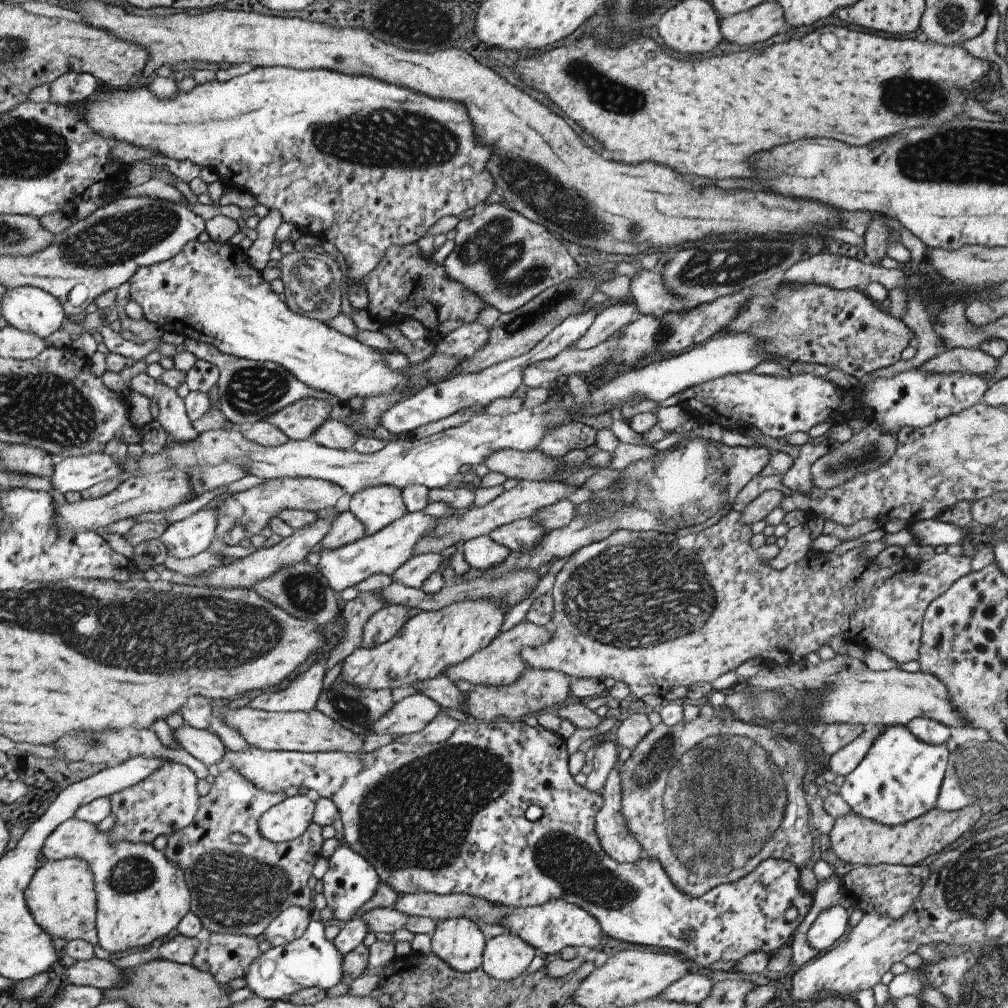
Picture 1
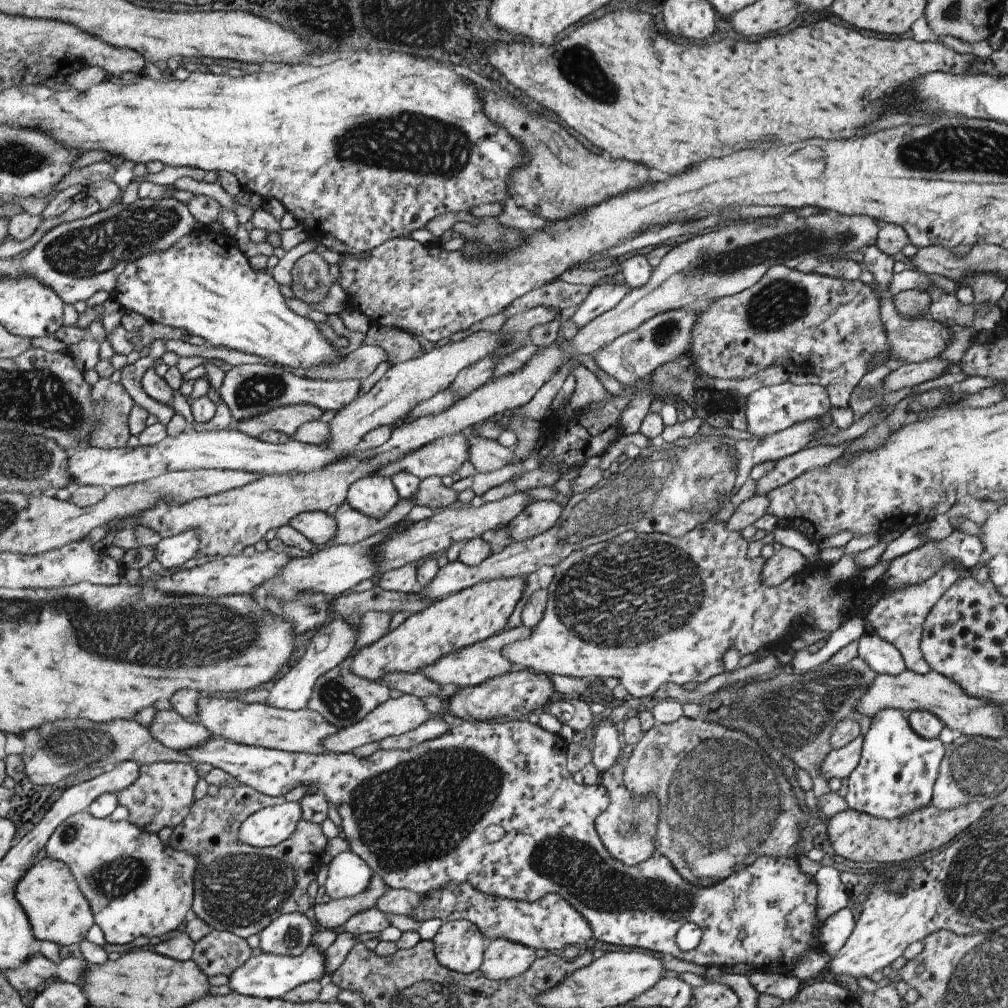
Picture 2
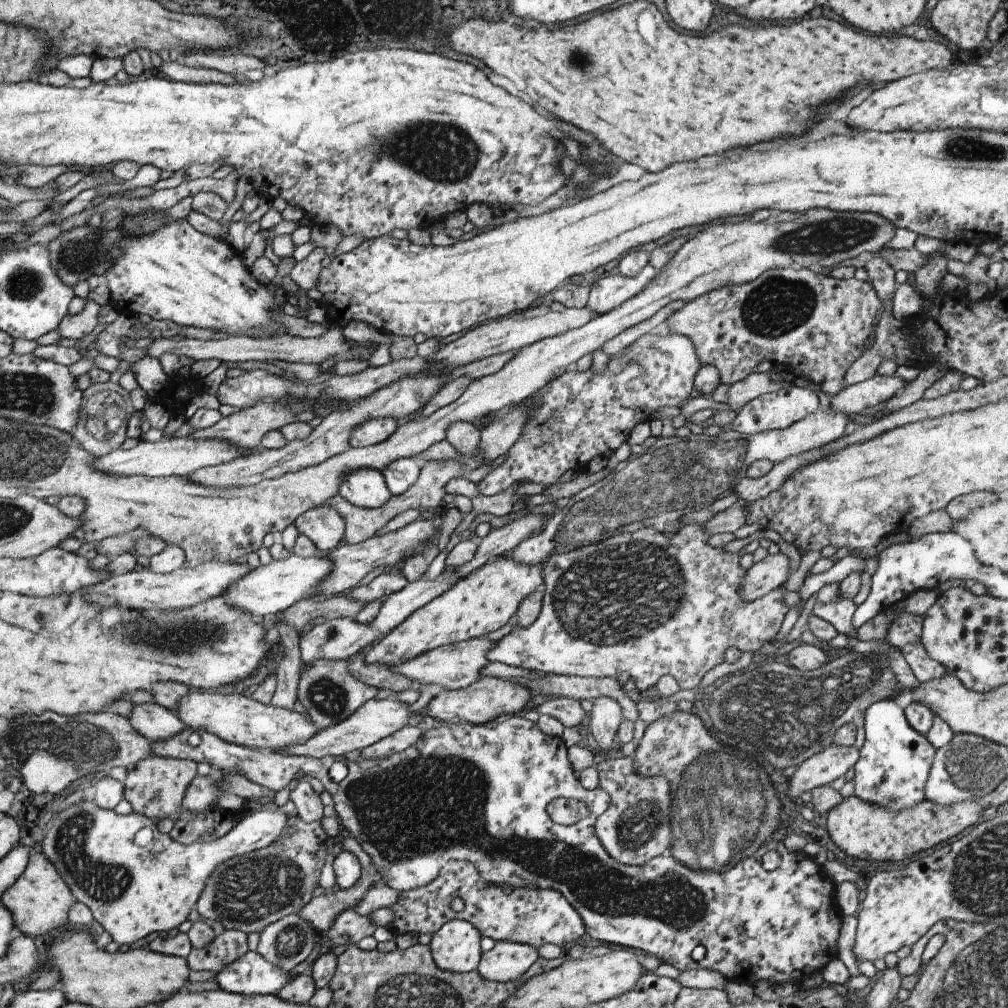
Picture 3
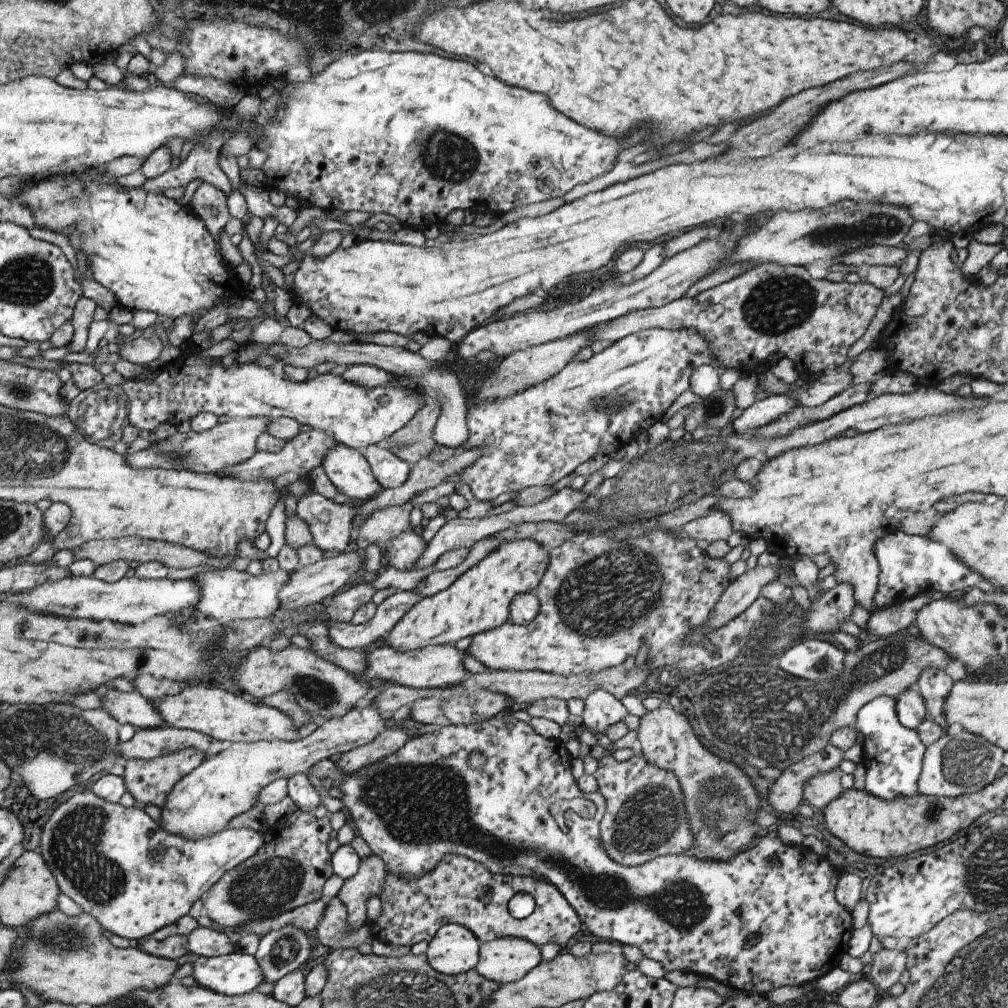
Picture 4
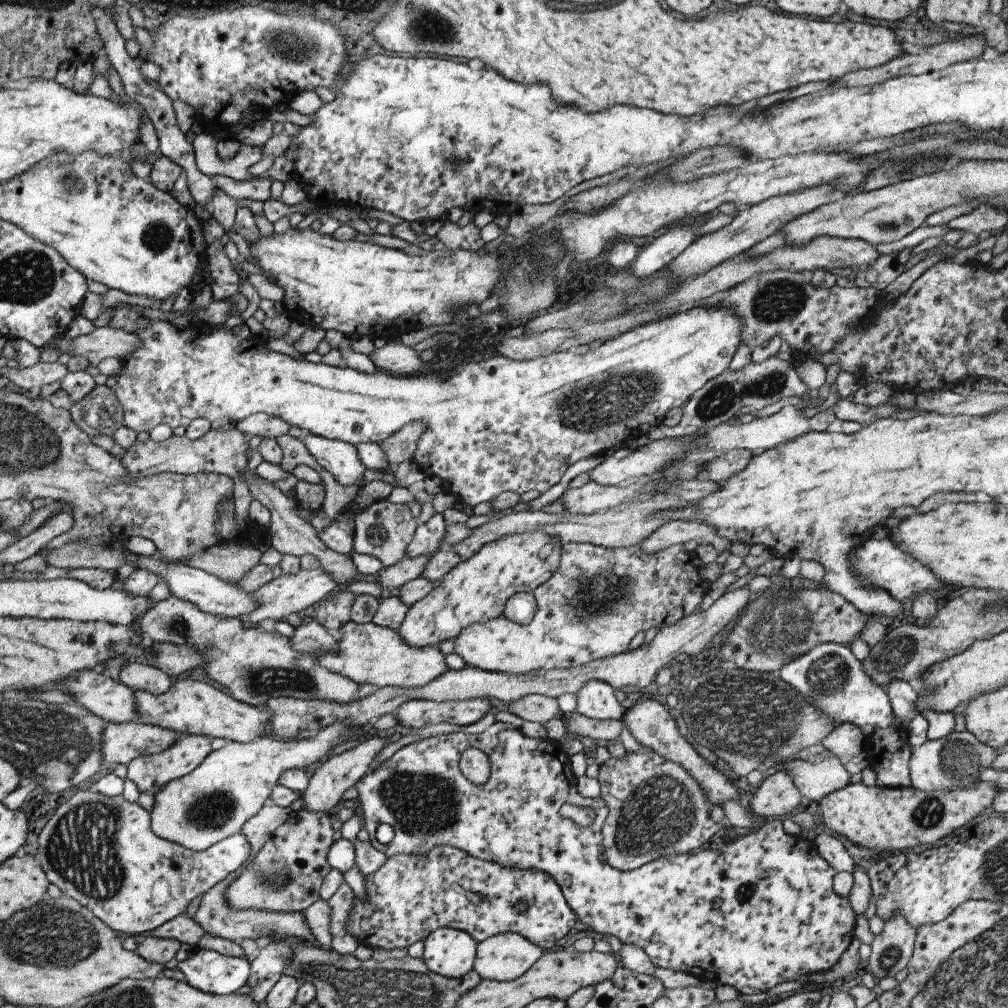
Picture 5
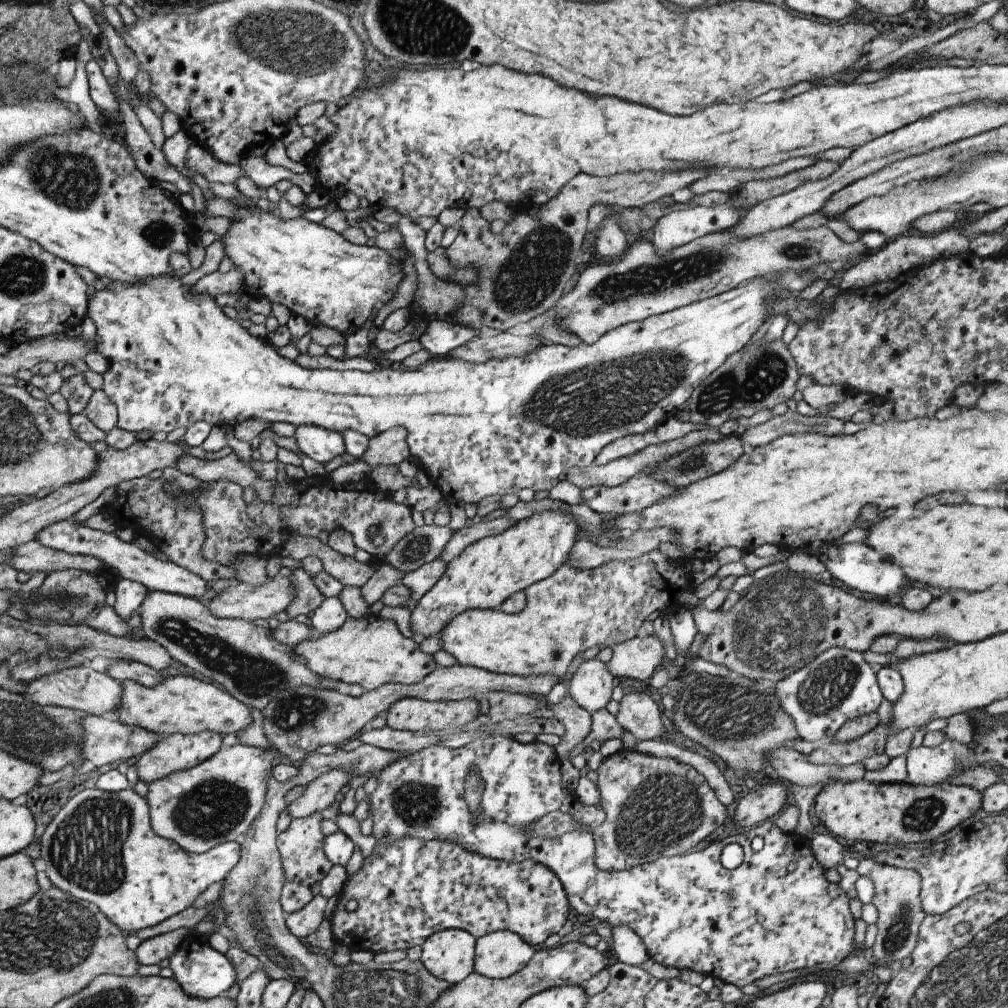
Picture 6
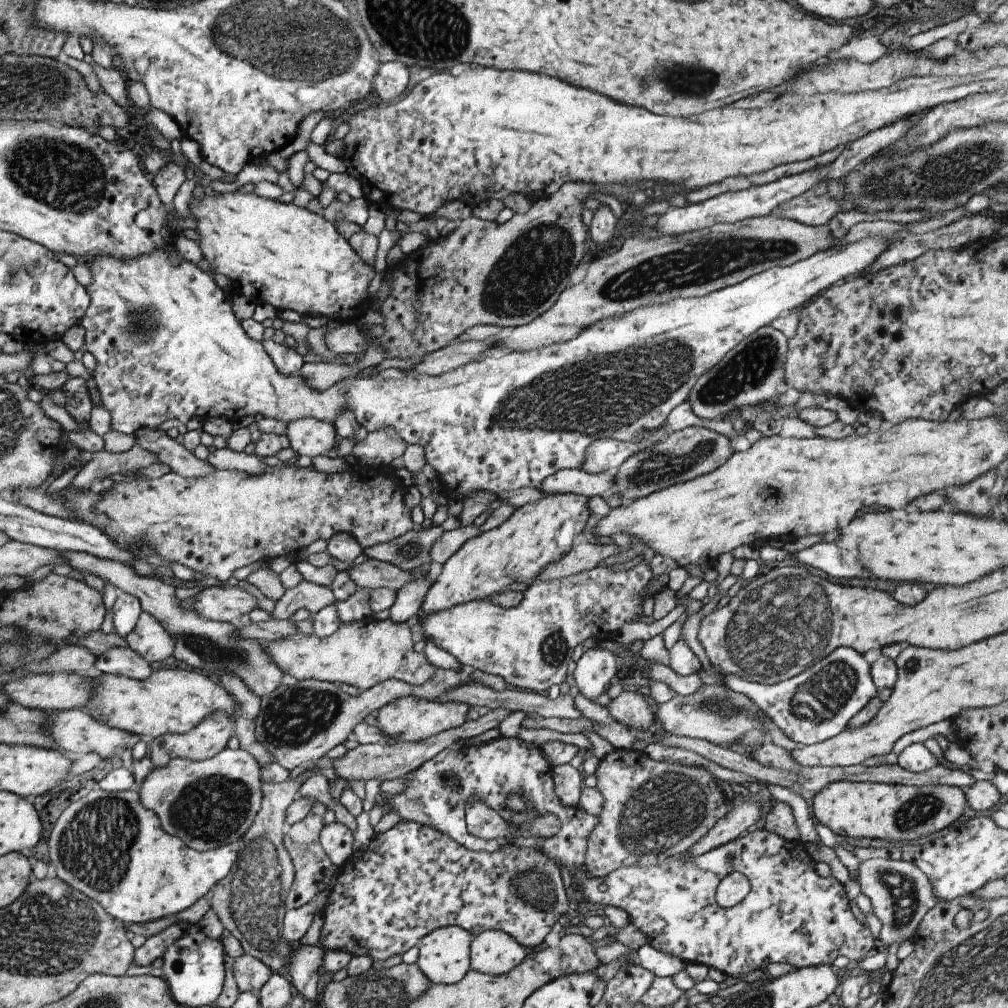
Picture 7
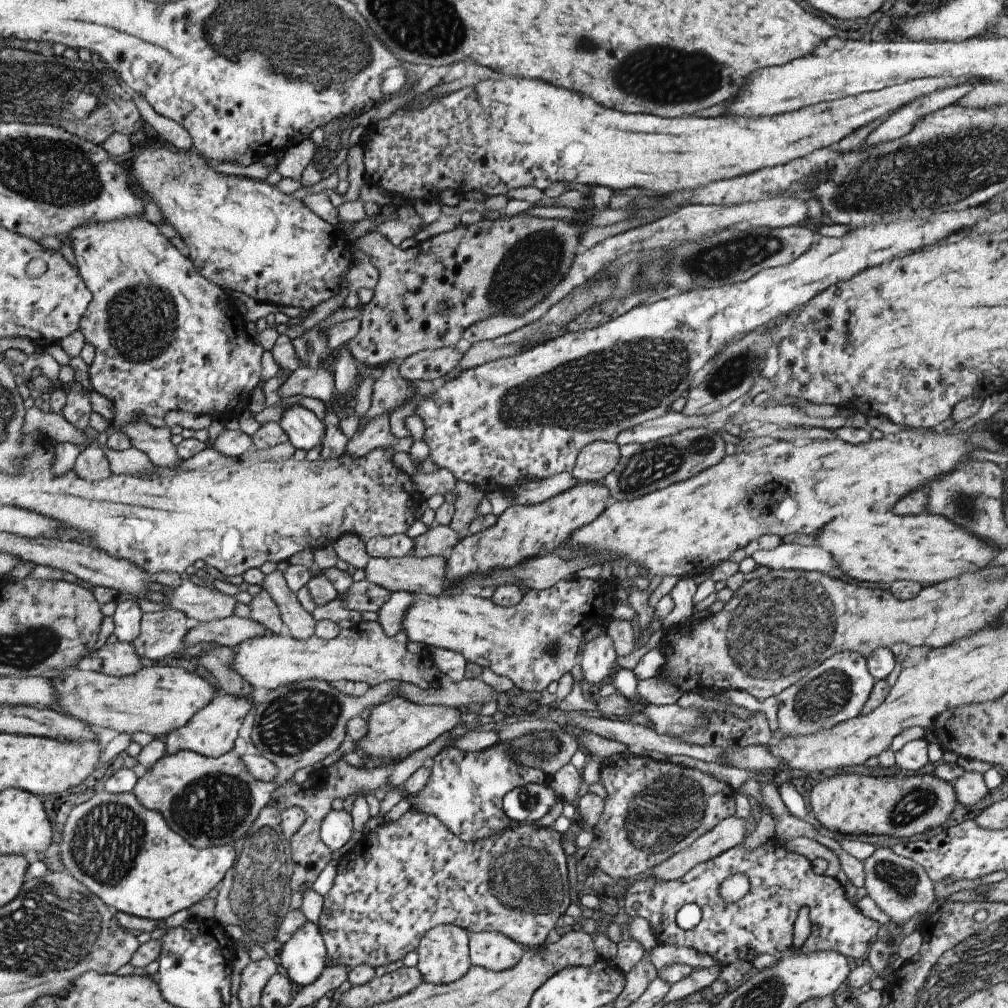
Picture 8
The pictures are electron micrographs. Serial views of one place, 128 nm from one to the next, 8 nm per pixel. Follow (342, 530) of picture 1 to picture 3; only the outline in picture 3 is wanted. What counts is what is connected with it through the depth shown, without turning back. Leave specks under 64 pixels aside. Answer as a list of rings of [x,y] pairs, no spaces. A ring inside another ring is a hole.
[[[528,398],[526,402],[518,404],[505,409],[502,416],[494,418],[486,428],[482,429],[479,438],[479,451],[475,455],[458,455],[457,458],[439,460],[439,461],[426,461],[424,466],[421,467],[416,482],[399,495],[392,495],[386,503],[378,508],[360,508],[359,506],[350,504],[343,496],[334,495],[328,502],[331,507],[334,507],[345,520],[345,535],[344,540],[350,544],[360,544],[362,541],[368,540],[375,536],[375,534],[394,516],[408,510],[409,508],[416,508],[421,511],[436,508],[438,505],[444,505],[442,496],[446,494],[445,486],[450,479],[462,478],[471,473],[476,468],[490,464],[492,460],[496,460],[498,456],[506,453],[507,450],[517,441],[521,435],[521,428],[525,425],[529,408],[534,399]]]

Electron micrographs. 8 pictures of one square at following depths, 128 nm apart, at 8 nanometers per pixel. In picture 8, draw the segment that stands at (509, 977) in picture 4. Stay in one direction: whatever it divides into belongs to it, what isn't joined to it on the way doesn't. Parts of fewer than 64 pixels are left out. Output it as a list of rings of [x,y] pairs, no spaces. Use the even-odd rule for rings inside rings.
[[[496,931],[471,933],[469,955],[472,965],[491,971],[505,971],[512,968],[522,958],[525,947],[515,943],[505,934]]]

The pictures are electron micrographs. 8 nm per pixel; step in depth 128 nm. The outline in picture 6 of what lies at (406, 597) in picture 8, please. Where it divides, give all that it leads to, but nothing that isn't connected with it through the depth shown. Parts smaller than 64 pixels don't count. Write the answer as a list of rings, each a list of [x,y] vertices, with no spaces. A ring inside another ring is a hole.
[[[440,558],[434,559],[432,562],[423,564],[420,568],[414,569],[413,571],[407,572],[401,578],[400,584],[407,587],[409,590],[409,604],[410,606],[400,606],[406,607],[408,609],[414,608],[415,604],[436,584],[436,581],[445,573],[447,564]]]

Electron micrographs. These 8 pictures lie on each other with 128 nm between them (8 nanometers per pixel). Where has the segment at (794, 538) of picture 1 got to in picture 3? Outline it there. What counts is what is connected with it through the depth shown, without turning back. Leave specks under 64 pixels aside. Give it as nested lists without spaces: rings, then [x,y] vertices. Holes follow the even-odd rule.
[[[785,554],[767,555],[763,560],[753,564],[745,572],[738,587],[739,597],[744,602],[767,598],[770,592],[782,587],[788,579],[789,559]]]

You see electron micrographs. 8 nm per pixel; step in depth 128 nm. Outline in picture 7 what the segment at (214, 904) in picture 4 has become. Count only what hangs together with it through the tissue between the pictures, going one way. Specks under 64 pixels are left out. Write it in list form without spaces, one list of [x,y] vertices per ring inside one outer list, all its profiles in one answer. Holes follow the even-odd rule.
[[[316,798],[316,802],[311,806],[310,812],[296,824],[286,828],[283,839],[284,847],[292,860],[295,869],[295,878],[290,888],[288,897],[284,902],[287,909],[298,909],[311,902],[318,894],[318,884],[331,870],[333,863],[326,852],[322,849],[319,835],[324,826],[324,814],[327,806]]]

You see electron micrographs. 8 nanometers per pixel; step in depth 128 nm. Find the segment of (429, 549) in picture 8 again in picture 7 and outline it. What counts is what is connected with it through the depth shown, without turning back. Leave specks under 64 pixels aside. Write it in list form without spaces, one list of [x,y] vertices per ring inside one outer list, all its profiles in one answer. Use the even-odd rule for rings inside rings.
[[[475,525],[462,526],[454,530],[444,531],[431,546],[431,560],[436,564],[444,564],[467,540],[479,535],[482,531]]]

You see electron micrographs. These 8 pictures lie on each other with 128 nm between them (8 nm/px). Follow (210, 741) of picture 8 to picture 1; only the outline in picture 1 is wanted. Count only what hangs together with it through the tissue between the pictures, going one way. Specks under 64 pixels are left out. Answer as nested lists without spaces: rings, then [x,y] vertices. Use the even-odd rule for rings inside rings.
[[[166,761],[138,784],[110,795],[108,798],[111,800],[111,812],[116,814],[117,824],[108,831],[109,837],[114,841],[124,839],[131,843],[152,843],[160,834],[171,835],[187,827],[193,822],[199,807],[201,796],[197,789],[198,780],[188,766]]]

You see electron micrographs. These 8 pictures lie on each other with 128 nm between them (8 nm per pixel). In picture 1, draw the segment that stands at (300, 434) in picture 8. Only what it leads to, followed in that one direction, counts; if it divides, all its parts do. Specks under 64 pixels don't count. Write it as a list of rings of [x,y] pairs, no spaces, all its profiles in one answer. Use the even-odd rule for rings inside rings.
[[[390,485],[363,488],[350,500],[350,511],[371,535],[402,518],[407,512],[401,490]]]

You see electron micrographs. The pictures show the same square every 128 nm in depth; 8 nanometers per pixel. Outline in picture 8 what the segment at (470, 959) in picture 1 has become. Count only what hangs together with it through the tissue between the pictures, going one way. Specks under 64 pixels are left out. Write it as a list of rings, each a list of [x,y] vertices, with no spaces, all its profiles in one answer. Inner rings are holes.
[[[438,925],[425,932],[417,946],[419,956],[417,969],[427,983],[435,985],[450,984],[462,978],[472,966],[469,955],[469,934],[466,929],[456,925]]]

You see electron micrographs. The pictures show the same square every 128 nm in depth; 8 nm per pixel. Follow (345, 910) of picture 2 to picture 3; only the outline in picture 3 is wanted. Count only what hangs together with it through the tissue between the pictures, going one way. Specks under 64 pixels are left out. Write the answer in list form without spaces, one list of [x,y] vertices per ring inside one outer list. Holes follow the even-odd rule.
[[[342,832],[340,836],[335,838],[335,842],[341,844],[341,850],[358,856],[362,872],[358,886],[341,889],[333,894],[312,897],[311,901],[299,912],[304,920],[307,920],[316,931],[320,930],[320,932],[328,930],[334,919],[343,910],[355,908],[355,904],[366,894],[366,891],[379,876],[377,866],[352,835]]]

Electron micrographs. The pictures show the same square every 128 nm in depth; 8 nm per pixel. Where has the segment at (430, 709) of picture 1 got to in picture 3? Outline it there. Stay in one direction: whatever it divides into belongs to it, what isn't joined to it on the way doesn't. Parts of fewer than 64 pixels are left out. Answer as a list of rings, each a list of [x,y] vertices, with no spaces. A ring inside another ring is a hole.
[[[394,698],[383,700],[370,699],[365,702],[357,711],[354,711],[342,722],[319,729],[304,744],[286,746],[274,750],[283,755],[296,755],[299,757],[324,758],[325,756],[345,756],[348,752],[362,750],[384,737],[390,736],[393,732],[399,731],[404,725],[408,724],[408,718],[412,715],[408,711],[408,704]]]

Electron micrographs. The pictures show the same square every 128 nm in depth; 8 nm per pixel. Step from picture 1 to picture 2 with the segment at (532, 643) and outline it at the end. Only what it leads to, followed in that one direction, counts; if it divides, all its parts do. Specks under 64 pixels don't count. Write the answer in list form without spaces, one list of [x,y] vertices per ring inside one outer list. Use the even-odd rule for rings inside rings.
[[[523,625],[520,628],[517,626],[513,629],[504,630],[501,634],[492,635],[482,642],[450,652],[449,655],[444,655],[441,659],[433,662],[433,664],[429,664],[416,672],[422,672],[436,684],[456,684],[459,688],[473,687],[485,680],[505,675],[510,670],[514,670],[514,666],[505,656],[502,656],[501,650],[514,641],[528,638],[531,635],[531,631],[528,629],[528,627]]]

